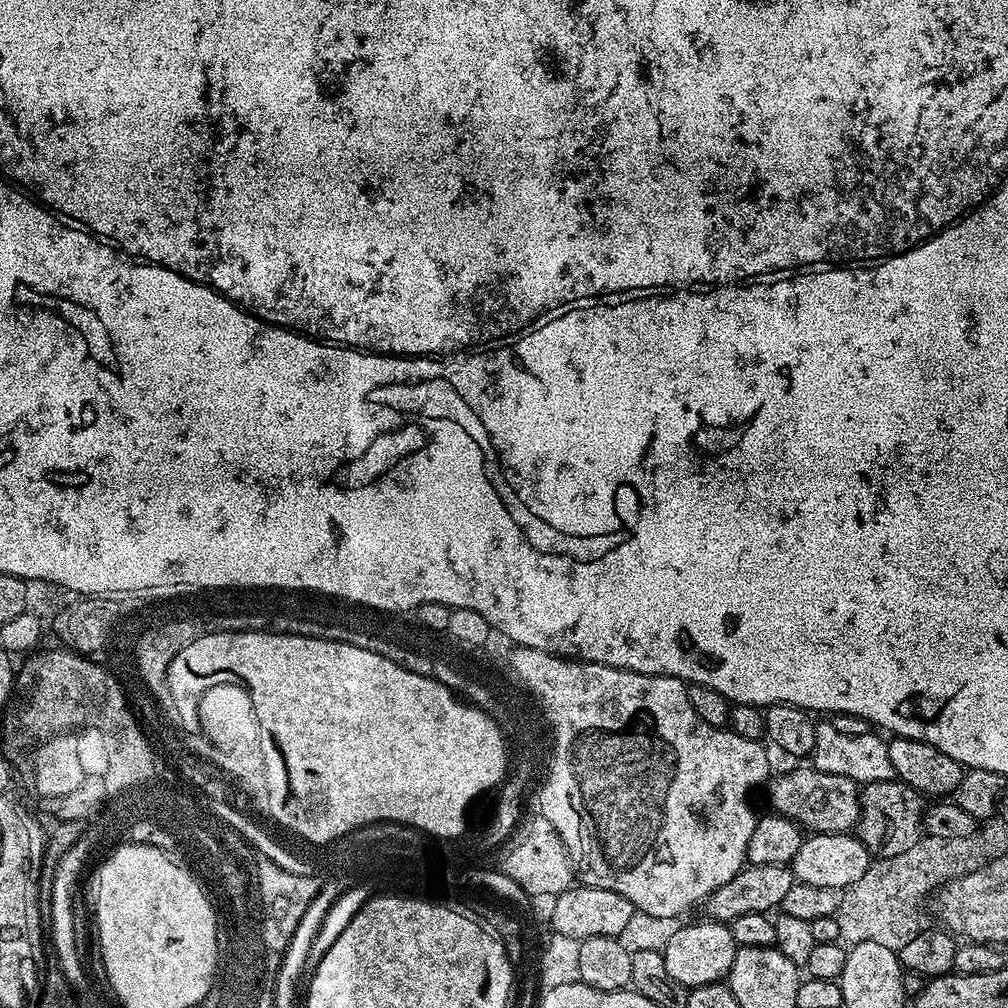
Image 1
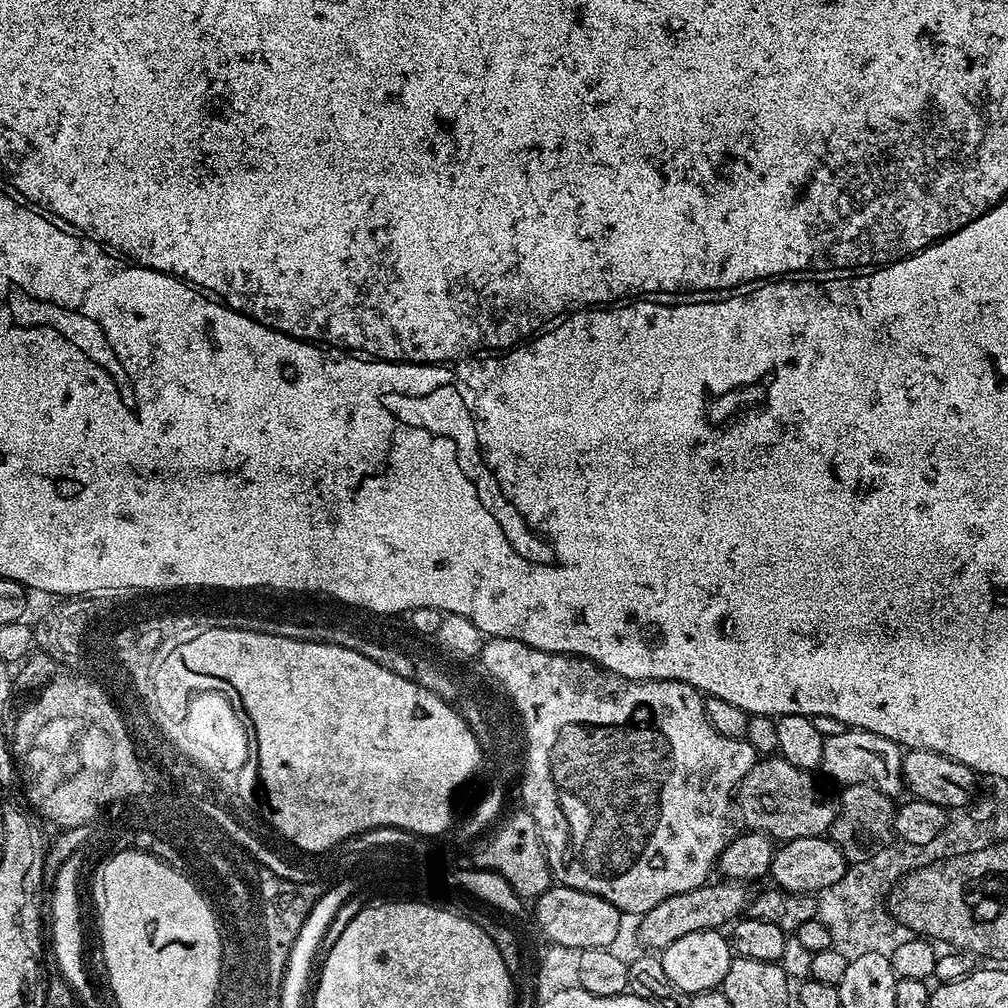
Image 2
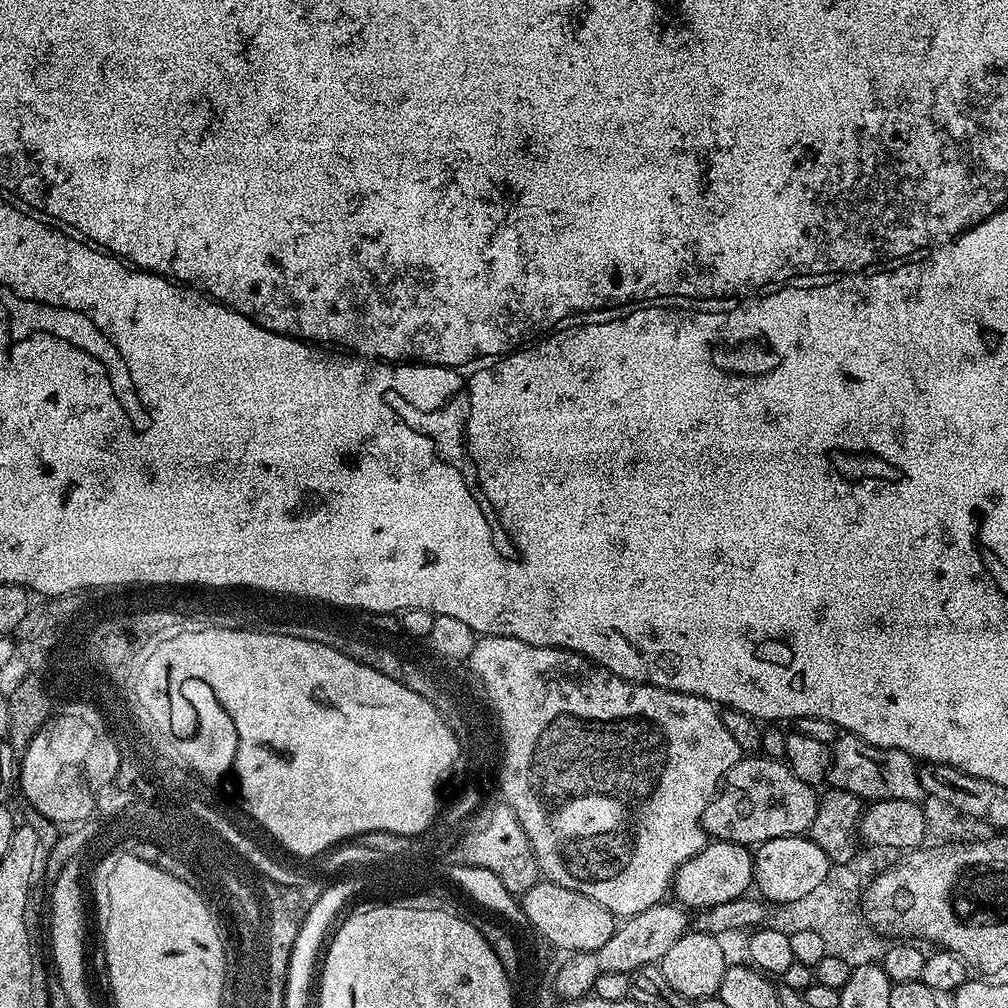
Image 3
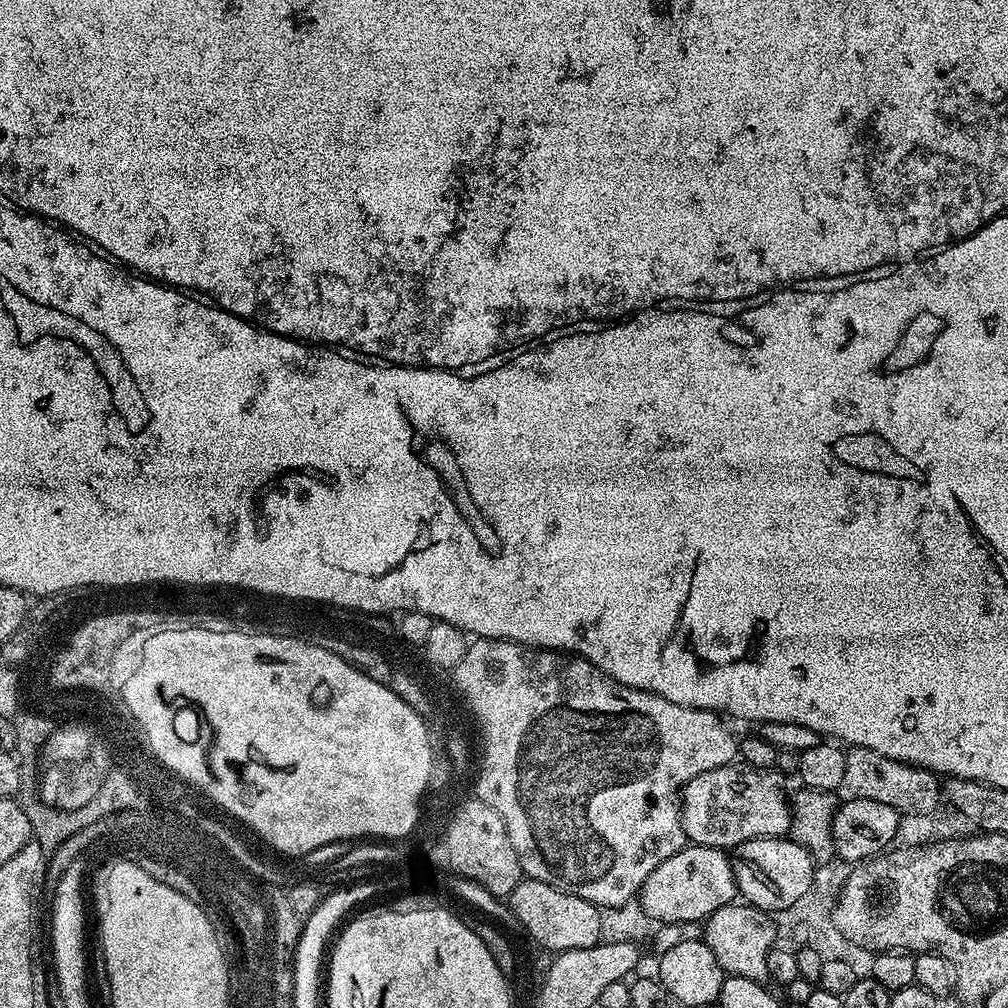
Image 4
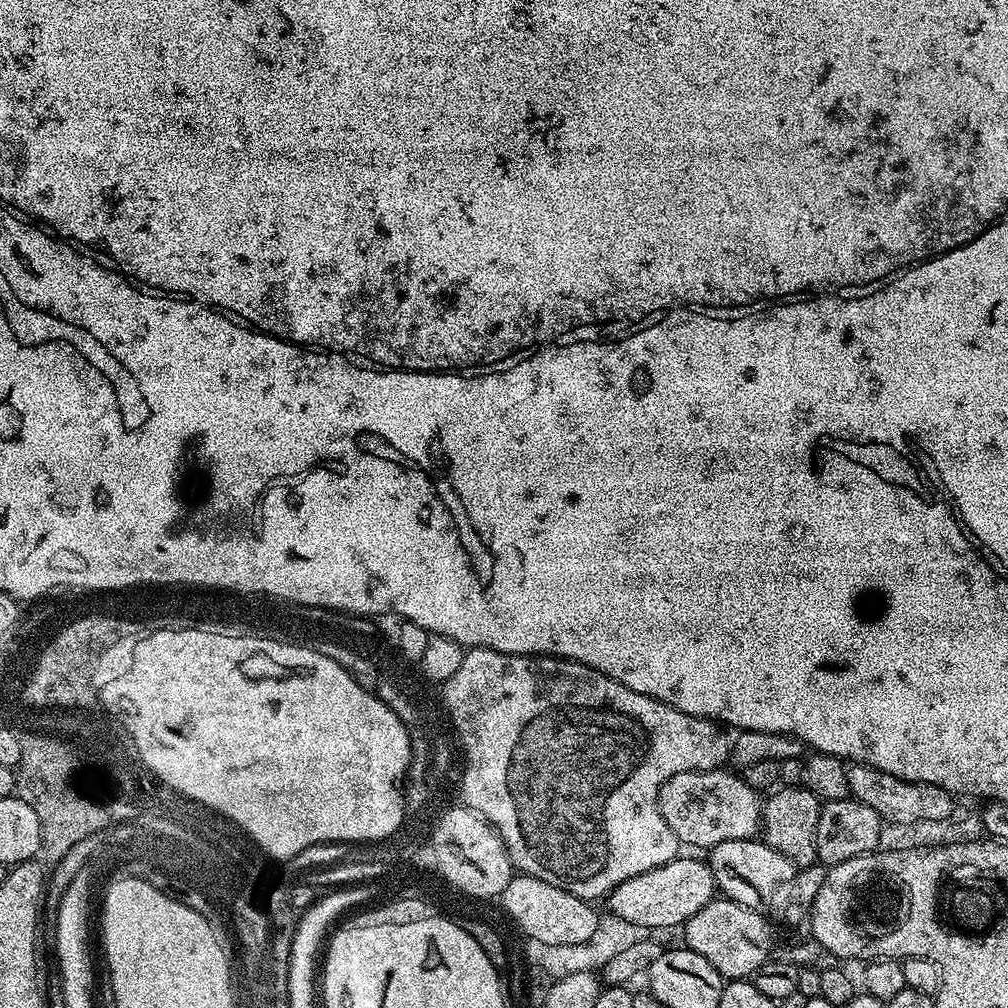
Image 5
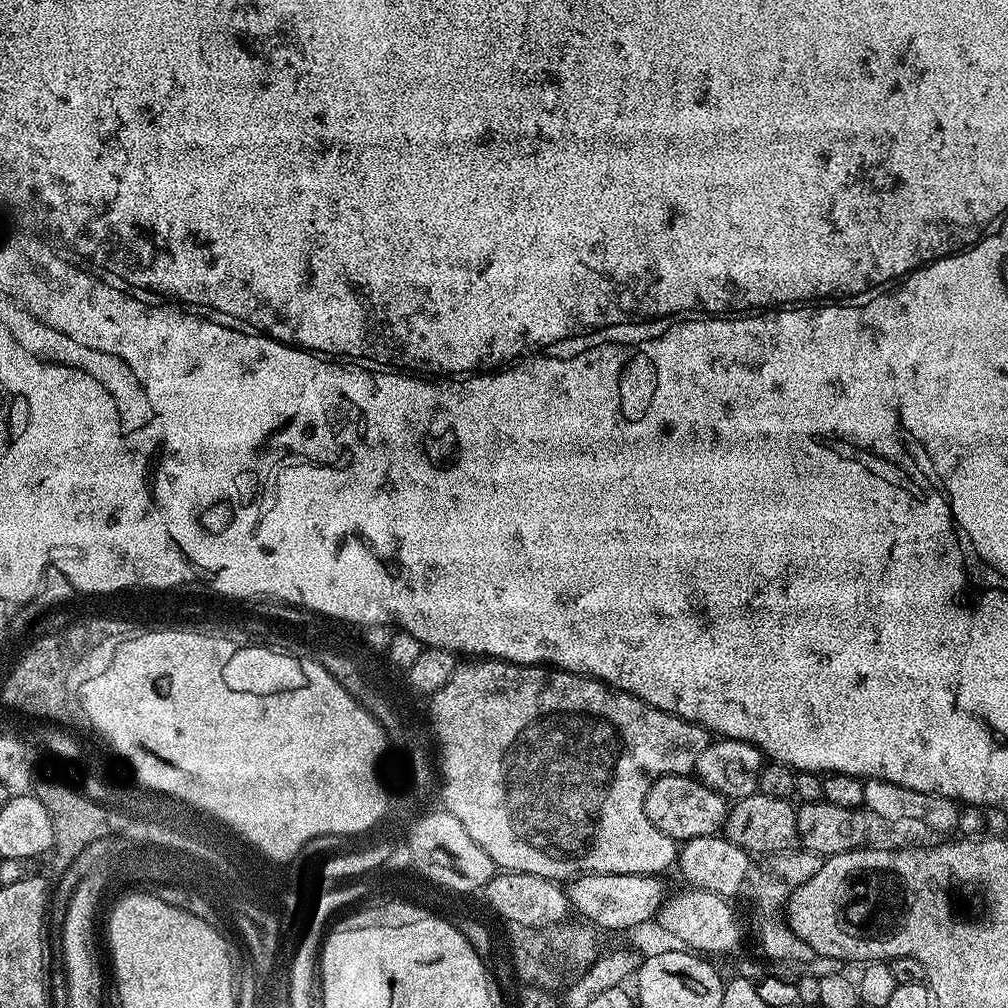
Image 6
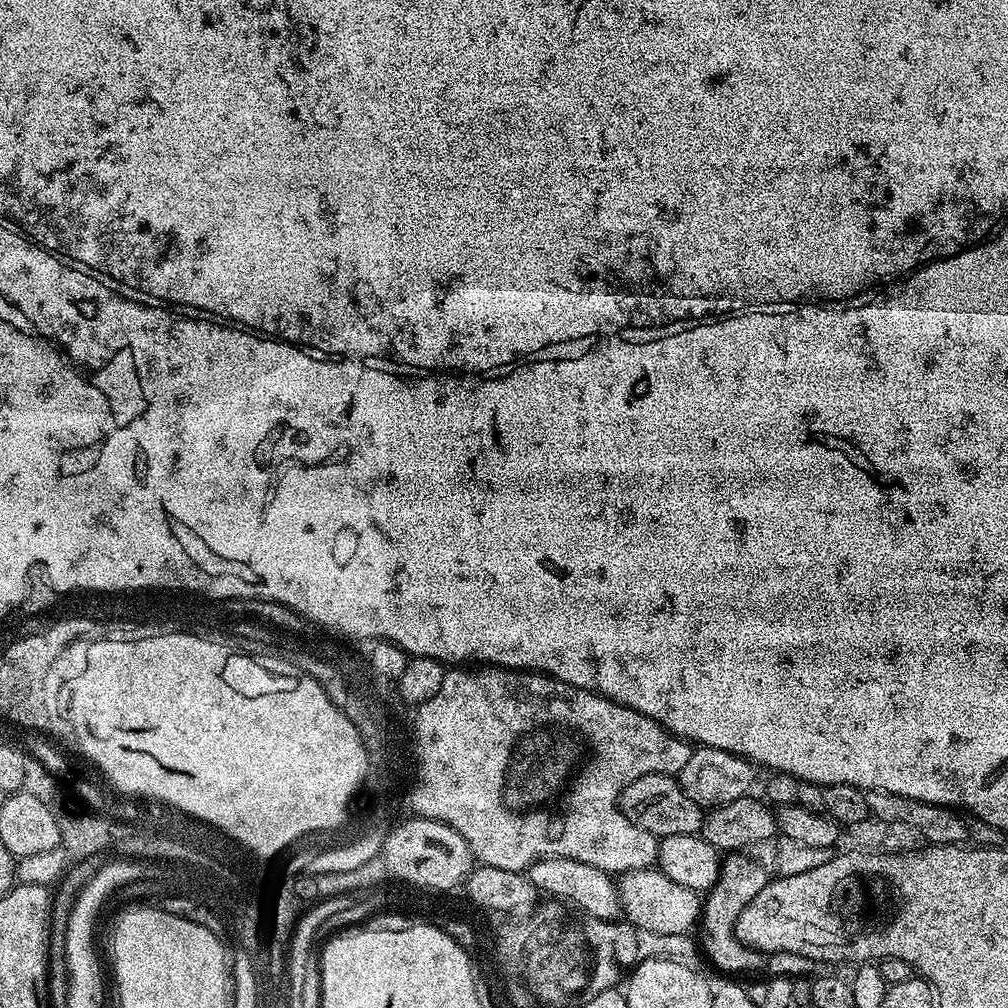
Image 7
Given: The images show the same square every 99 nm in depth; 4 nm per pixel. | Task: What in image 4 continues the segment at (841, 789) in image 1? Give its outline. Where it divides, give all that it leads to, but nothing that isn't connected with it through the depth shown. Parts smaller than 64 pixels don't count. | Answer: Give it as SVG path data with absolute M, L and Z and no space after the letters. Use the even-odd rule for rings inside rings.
M731 763L703 772L698 774L698 778L684 785L682 795L679 797L680 821L685 837L691 843L735 850L742 842L750 842L767 836L784 838L789 835L792 829L792 806L789 793L787 791L784 793L784 784L780 781L783 780L781 773L762 768L736 767L735 763Z

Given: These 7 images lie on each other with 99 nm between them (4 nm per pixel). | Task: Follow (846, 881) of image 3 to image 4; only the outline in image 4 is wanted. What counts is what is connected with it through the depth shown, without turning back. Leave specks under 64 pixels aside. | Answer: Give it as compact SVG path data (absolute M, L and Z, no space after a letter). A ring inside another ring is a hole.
M829 862L821 864L812 875L812 885L794 906L786 906L786 910L775 913L776 921L776 944L782 948L797 949L811 946L825 958L841 960L853 968L857 978L868 978L872 974L873 953L868 949L850 942L834 926L832 921L832 911L836 909L836 900L840 896L840 891L844 888L844 883L850 871L849 865L844 862Z

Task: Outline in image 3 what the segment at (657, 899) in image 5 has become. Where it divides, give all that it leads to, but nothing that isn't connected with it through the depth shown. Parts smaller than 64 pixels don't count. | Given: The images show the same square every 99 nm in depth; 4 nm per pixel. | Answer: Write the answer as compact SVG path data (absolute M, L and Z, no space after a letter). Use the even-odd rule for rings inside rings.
M725 840L705 843L701 852L694 854L694 858L684 862L676 871L671 891L674 896L676 892L675 899L688 910L699 910L718 906L722 902L730 902L734 898L745 895L753 887L753 855L753 849L742 844Z

